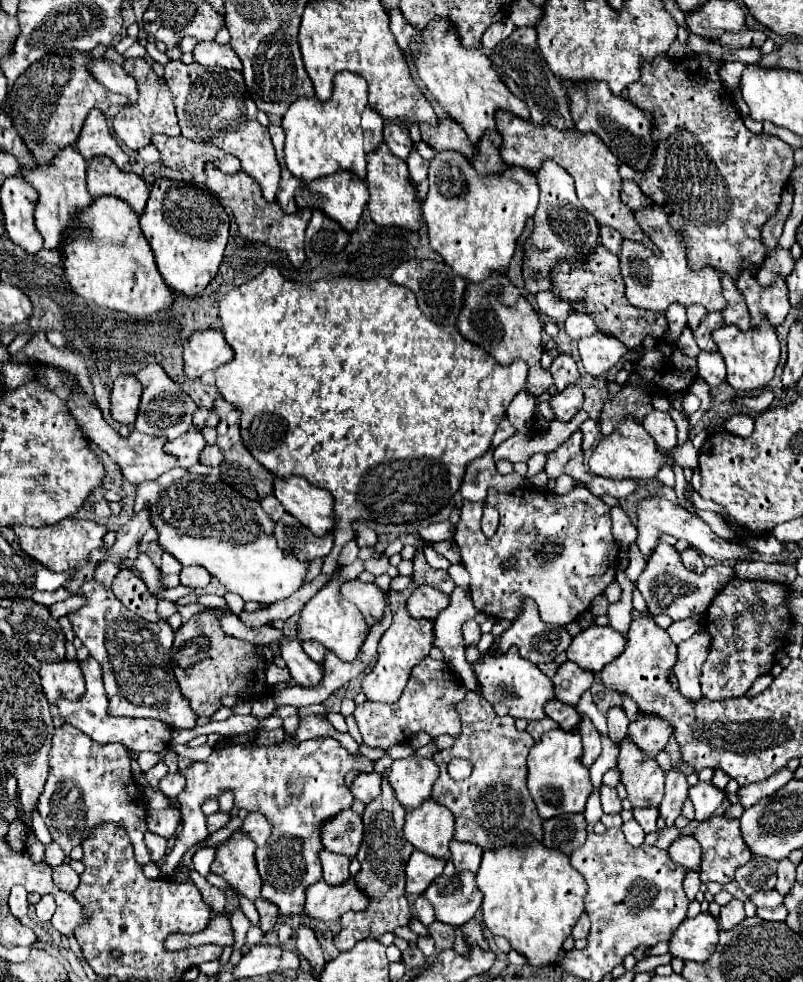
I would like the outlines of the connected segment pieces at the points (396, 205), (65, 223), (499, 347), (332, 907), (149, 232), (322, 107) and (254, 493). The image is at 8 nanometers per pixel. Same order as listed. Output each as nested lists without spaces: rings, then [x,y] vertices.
[[[381,142],[373,152],[367,154],[367,186],[369,186],[369,212],[375,224],[379,226],[401,226],[409,230],[419,228],[419,214],[421,206],[417,202],[417,190],[409,178],[407,164],[397,160],[393,152]]]
[[[71,146],[63,148],[51,160],[51,164],[39,164],[35,168],[21,168],[23,180],[39,192],[39,200],[35,206],[35,226],[45,240],[43,248],[59,248],[63,244],[63,234],[65,234],[63,230],[71,230],[77,226],[77,220],[73,220],[73,212],[77,208],[89,206],[91,196],[87,192],[85,172],[87,172],[87,160]]]
[[[491,272],[487,280],[475,284],[471,282],[463,296],[463,308],[457,318],[457,328],[461,334],[481,346],[485,352],[491,352],[491,356],[497,358],[503,366],[511,364],[515,358],[521,358],[529,366],[527,376],[527,390],[535,396],[543,394],[551,384],[551,372],[541,366],[541,354],[543,354],[543,342],[541,342],[541,320],[533,306],[521,296],[521,292],[515,288],[515,284],[501,272]]]
[[[323,878],[307,888],[305,914],[323,922],[339,920],[345,912],[359,912],[369,906],[369,896],[353,878],[339,886],[329,886]]]
[[[161,178],[153,184],[145,212],[141,214],[141,230],[145,234],[145,238],[149,240],[159,272],[165,280],[165,284],[177,292],[183,294],[187,298],[195,298],[201,296],[203,290],[211,284],[211,280],[217,276],[221,260],[223,260],[223,250],[227,246],[227,238],[229,238],[229,216],[225,212],[225,208],[221,206],[219,198],[213,196],[207,190],[201,190],[199,186],[187,184],[183,180],[167,180]]]
[[[341,72],[333,80],[333,94],[321,102],[317,96],[301,96],[295,100],[281,120],[285,130],[285,162],[291,174],[303,182],[329,176],[337,170],[349,170],[365,178],[363,132],[359,126],[361,112],[367,106],[367,82],[353,72]]]
[[[219,396],[215,400],[213,410],[219,414],[219,426],[217,426],[217,444],[221,448],[221,452],[225,454],[225,464],[221,466],[221,480],[225,480],[227,484],[231,484],[237,492],[241,492],[243,496],[249,496],[253,500],[263,500],[267,494],[273,492],[273,474],[259,464],[251,452],[245,448],[243,440],[241,440],[241,416],[239,410],[233,408],[231,402],[227,402],[223,396]]]

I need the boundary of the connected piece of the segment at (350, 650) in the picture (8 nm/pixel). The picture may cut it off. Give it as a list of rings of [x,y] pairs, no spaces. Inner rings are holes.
[[[335,574],[301,610],[301,618],[299,618],[299,640],[317,640],[321,642],[325,648],[333,650],[341,660],[351,662],[355,660],[355,654],[361,646],[361,642],[367,636],[367,628],[365,624],[361,624],[361,616],[357,616],[357,608],[355,604],[351,604],[349,600],[345,600],[341,596],[341,586],[345,584],[345,580]]]

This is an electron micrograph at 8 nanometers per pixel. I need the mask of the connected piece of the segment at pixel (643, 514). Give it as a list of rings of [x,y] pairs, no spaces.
[[[653,496],[653,498],[643,498],[639,504],[637,504],[637,546],[639,550],[643,552],[645,560],[651,556],[653,548],[657,546],[657,540],[661,534],[671,534],[675,538],[685,538],[693,548],[697,548],[699,552],[703,552],[705,556],[711,556],[715,560],[749,560],[751,558],[751,550],[745,548],[745,546],[739,546],[739,544],[729,544],[725,540],[721,540],[717,534],[711,532],[711,528],[695,514],[687,512],[683,506],[679,504],[673,504],[669,500],[661,500],[659,496]]]

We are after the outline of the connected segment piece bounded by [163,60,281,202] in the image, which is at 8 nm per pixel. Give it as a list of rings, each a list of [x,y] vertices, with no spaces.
[[[169,60],[165,64],[165,82],[173,94],[181,134],[189,140],[211,142],[221,150],[233,154],[241,162],[241,170],[253,176],[265,200],[273,202],[281,180],[281,168],[275,158],[271,136],[265,126],[257,122],[257,106],[245,90],[241,72],[225,68],[205,68],[197,62],[185,64],[181,60]]]

